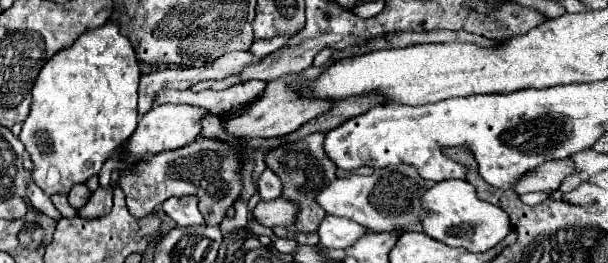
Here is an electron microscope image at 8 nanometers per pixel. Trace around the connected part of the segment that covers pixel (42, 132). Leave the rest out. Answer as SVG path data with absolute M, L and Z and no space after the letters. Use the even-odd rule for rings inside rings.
M106 22L96 30L84 32L72 46L60 50L52 56L40 70L34 88L32 88L32 108L22 124L20 140L26 146L26 152L32 158L34 182L44 190L44 194L68 194L74 184L86 182L90 176L96 176L102 164L112 156L112 152L130 138L138 124L138 82L140 66L136 52L126 36L120 34L116 22Z

